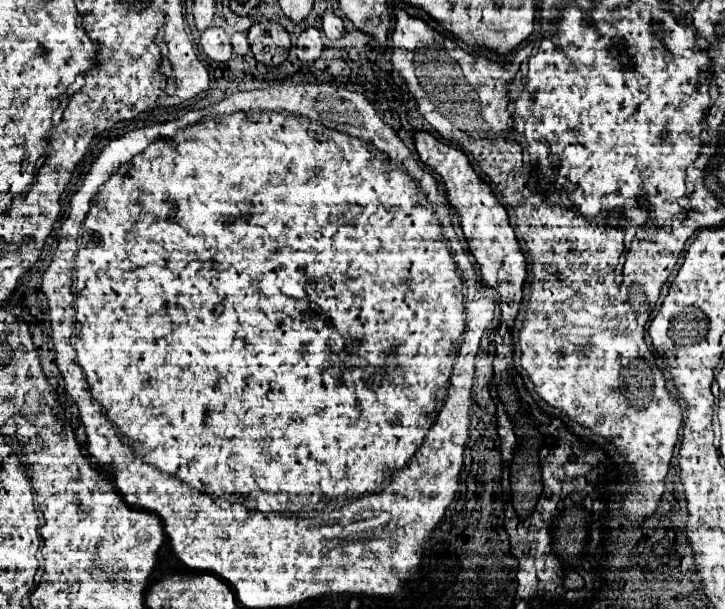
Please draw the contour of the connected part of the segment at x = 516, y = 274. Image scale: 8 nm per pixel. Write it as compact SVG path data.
M429 132L415 134L415 146L417 146L419 158L423 160L423 164L433 168L443 178L447 198L457 208L457 212L461 216L461 228L469 242L469 250L481 268L481 280L485 286L491 286L497 290L501 322L506 322L512 328L517 318L517 312L519 312L519 304L523 300L523 284L527 278L527 270L525 270L525 256L519 248L519 242L515 238L515 232L513 232L509 220L507 220L505 208L497 202L497 198L489 190L489 186L475 174L465 152L443 144Z

